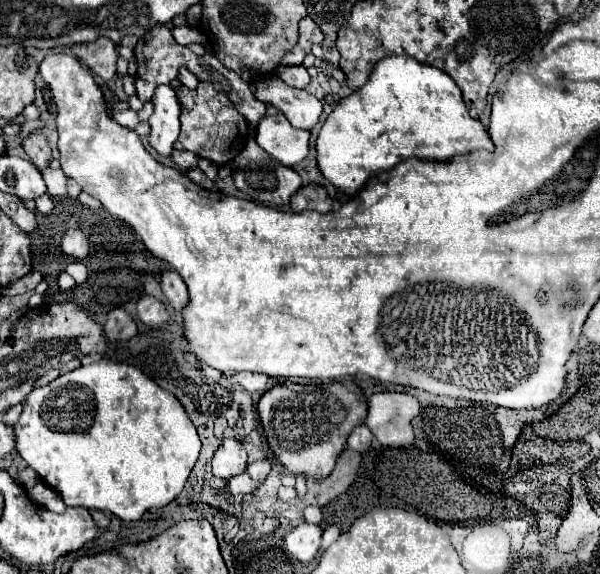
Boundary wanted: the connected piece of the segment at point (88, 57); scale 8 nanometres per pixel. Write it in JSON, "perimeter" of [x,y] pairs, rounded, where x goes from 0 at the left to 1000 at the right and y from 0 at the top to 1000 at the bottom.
{"perimeter":[[[163,64],[160,71],[153,71],[147,78],[120,78],[117,85],[147,120],[153,120],[170,138],[193,134],[197,96],[193,96],[193,82],[190,82],[187,68]]]}

